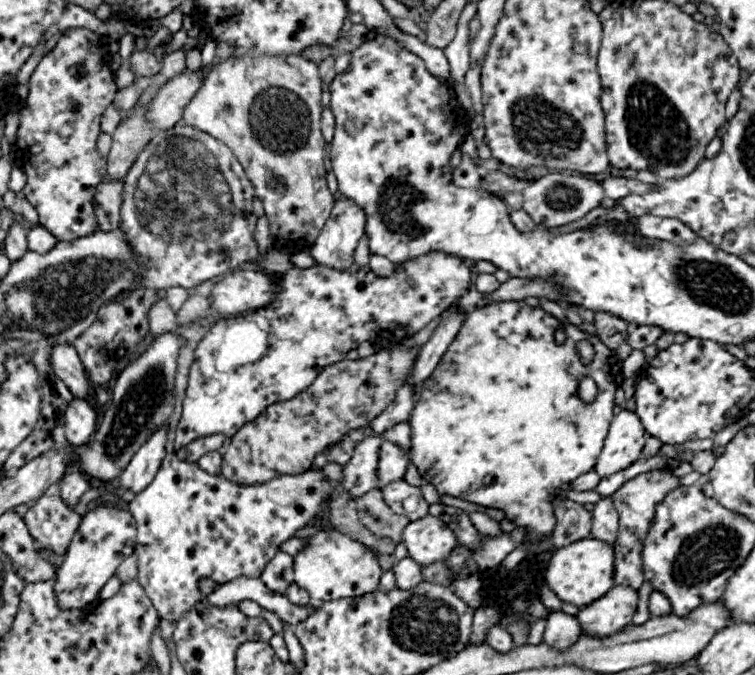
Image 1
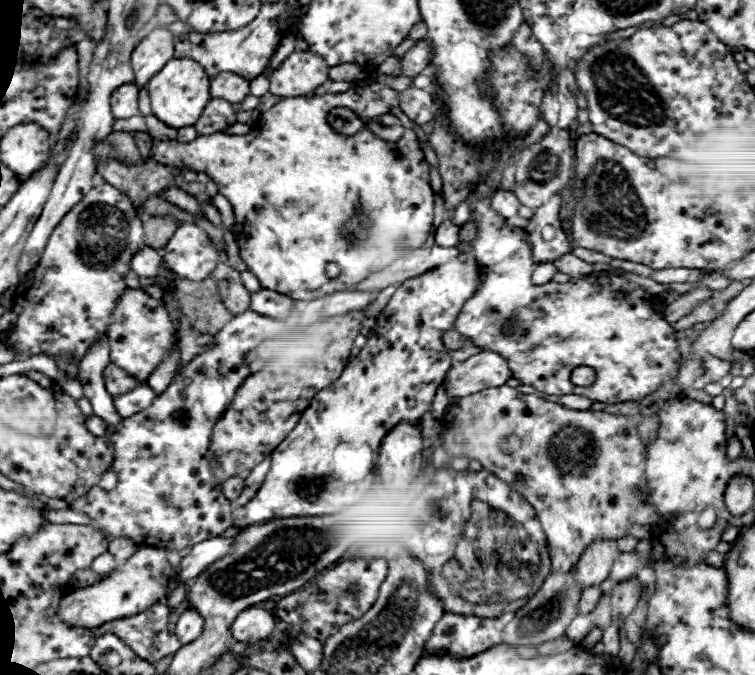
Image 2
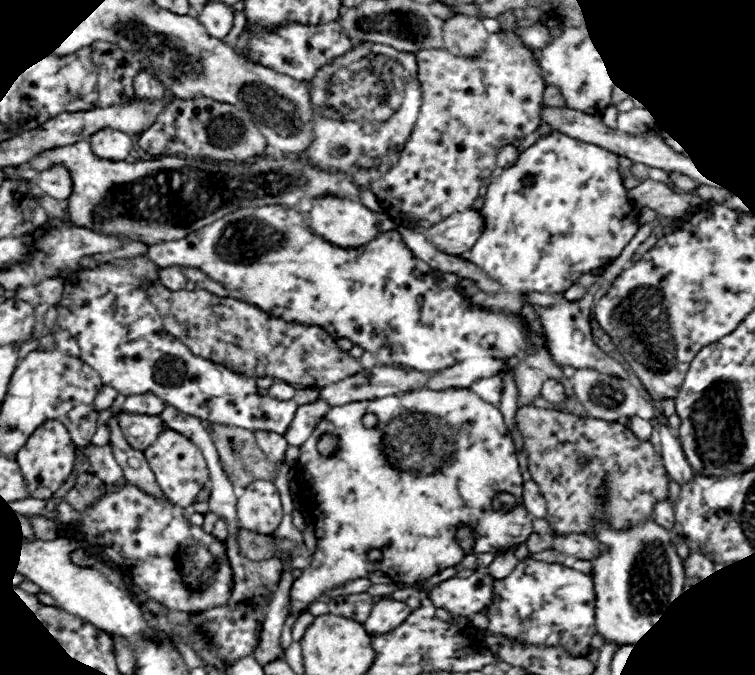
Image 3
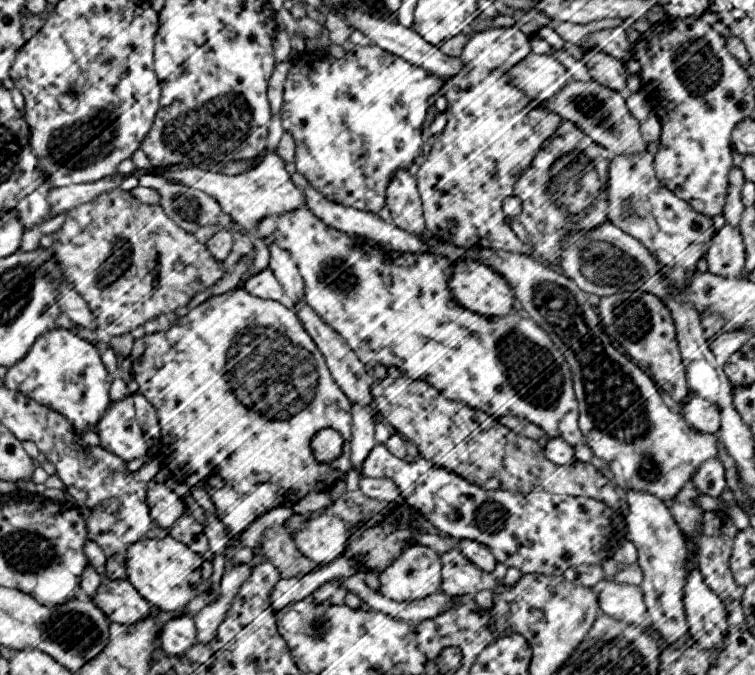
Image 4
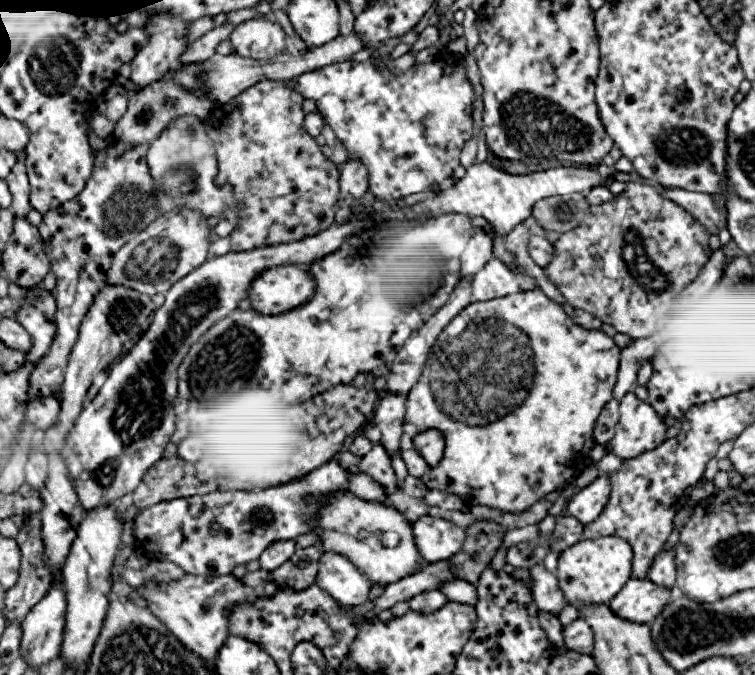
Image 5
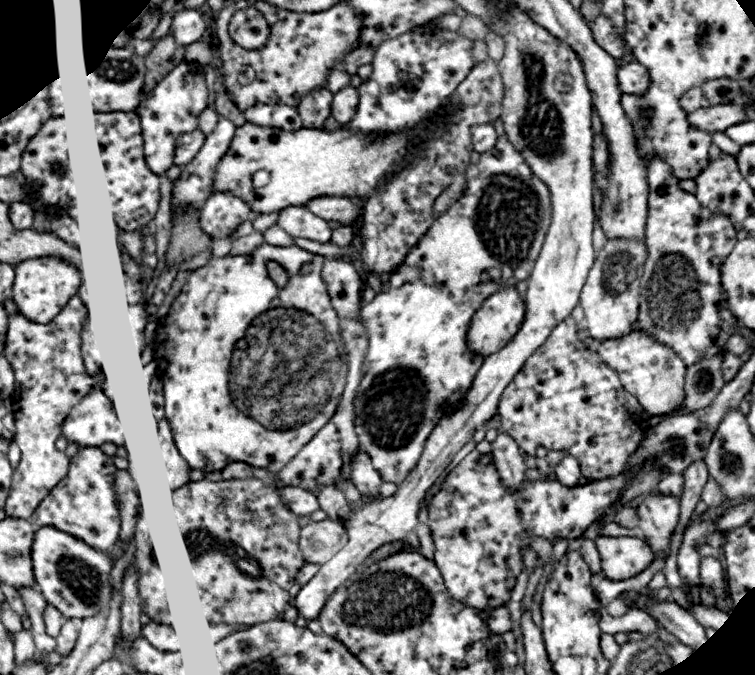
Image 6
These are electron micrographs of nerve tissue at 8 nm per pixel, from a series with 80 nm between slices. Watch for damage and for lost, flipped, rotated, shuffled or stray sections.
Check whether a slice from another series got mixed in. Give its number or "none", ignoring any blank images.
none

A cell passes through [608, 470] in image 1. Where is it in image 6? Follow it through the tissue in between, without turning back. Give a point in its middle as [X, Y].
[92, 422]

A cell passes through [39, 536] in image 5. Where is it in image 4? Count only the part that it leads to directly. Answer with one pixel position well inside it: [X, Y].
[711, 550]

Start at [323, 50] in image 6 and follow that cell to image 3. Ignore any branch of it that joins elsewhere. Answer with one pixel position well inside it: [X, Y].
[96, 472]

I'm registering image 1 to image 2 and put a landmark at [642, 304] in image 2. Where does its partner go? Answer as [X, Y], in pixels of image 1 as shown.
[439, 85]

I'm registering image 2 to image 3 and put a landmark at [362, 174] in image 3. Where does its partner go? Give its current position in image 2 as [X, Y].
[441, 478]

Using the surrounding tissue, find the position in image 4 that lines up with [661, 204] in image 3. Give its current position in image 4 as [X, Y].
[294, 35]

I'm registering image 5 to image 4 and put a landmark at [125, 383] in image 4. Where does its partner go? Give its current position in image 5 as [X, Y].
[629, 383]

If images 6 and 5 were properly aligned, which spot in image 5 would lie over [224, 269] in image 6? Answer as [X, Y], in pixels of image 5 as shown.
[476, 489]

